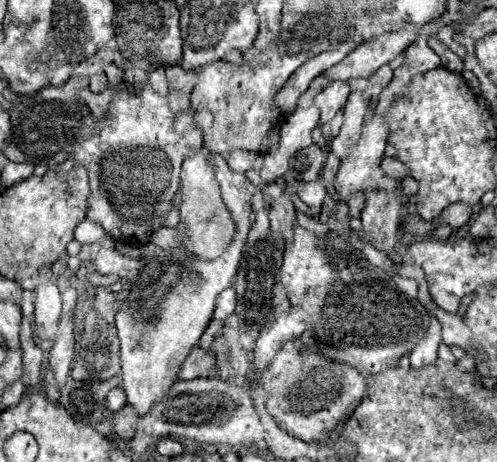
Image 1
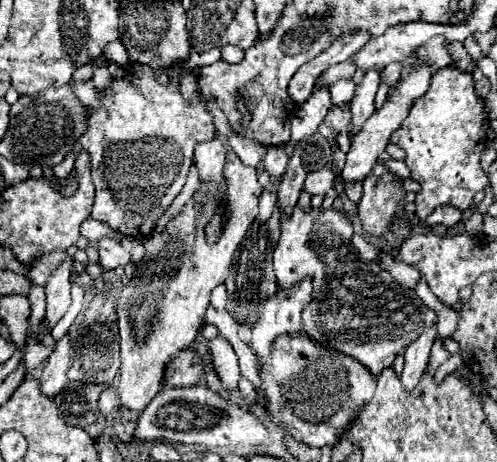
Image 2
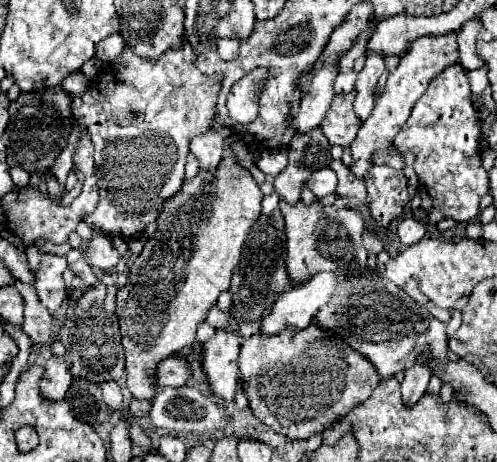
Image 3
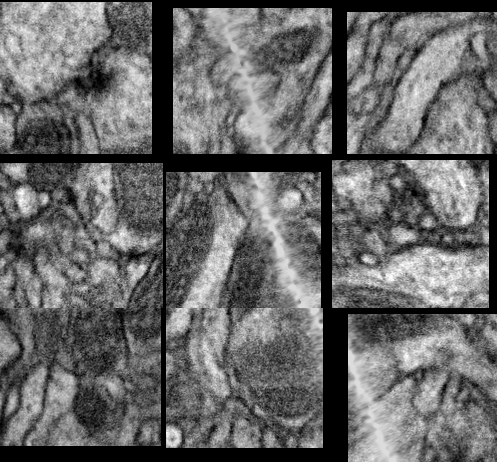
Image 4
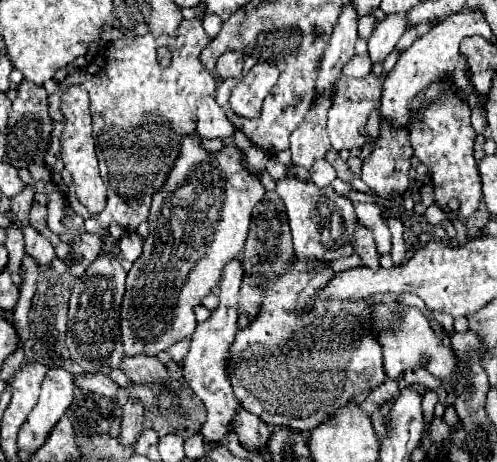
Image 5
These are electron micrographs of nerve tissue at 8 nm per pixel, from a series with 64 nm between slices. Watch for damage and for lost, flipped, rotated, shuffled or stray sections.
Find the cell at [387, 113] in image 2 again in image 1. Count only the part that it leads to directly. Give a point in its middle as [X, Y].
[360, 173]

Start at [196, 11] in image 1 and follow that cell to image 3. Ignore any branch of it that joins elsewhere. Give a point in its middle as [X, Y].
[220, 9]

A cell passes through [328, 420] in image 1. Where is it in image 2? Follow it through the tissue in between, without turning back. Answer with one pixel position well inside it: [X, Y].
[318, 396]

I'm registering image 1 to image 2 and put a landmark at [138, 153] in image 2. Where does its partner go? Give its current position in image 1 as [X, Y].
[132, 156]

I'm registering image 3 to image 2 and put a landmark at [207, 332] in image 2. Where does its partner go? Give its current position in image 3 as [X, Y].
[210, 336]

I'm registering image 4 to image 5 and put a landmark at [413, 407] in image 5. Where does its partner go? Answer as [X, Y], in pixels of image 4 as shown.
[432, 402]

